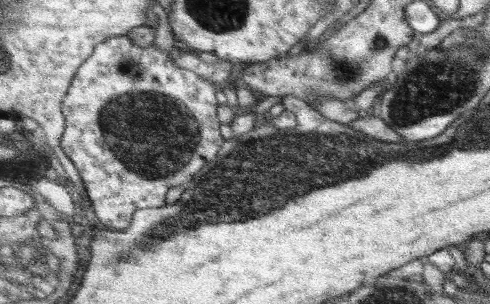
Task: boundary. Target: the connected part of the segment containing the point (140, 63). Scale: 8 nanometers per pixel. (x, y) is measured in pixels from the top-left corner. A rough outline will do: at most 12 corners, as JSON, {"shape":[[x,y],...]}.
{"shape":[[126,34],[79,67],[60,146],[100,228],[216,157],[213,81]]}

